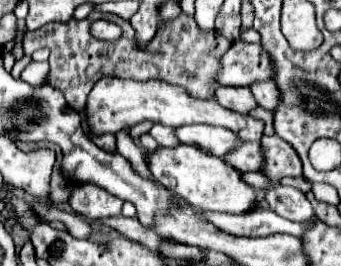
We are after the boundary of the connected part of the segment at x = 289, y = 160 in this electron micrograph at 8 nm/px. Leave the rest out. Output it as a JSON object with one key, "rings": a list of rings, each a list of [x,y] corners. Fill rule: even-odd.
{"rings":[[[263,135],[261,143],[265,149],[263,173],[267,177],[277,181],[287,175],[291,175],[291,177],[301,175],[301,161],[299,161],[299,155],[295,153],[295,149],[291,149],[291,145],[287,145],[281,137],[275,137],[275,135],[271,135],[271,137]]]}

